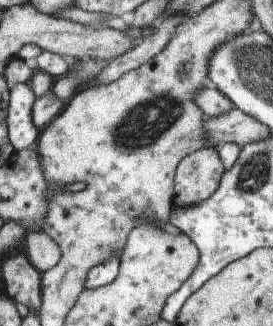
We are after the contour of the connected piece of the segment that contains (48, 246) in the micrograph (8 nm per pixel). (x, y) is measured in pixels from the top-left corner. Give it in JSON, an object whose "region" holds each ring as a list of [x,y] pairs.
{"region":[[[27,233],[25,238],[26,254],[38,272],[54,268],[61,257],[61,250],[55,240],[46,233]]]}

